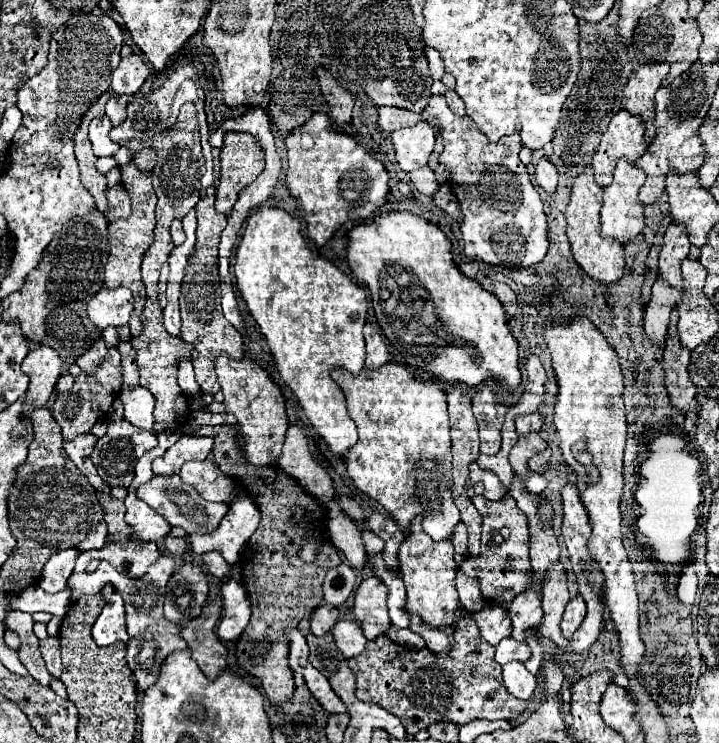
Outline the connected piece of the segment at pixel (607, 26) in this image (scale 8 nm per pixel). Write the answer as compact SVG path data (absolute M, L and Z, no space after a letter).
M617 3L609 15L599 23L581 21L581 71L577 75L575 87L565 101L565 111L561 113L557 135L553 135L553 155L551 161L559 171L559 187L571 189L581 171L591 165L591 157L599 147L599 139L605 133L611 117L623 109L623 87L629 79L629 59L633 53L617 37Z

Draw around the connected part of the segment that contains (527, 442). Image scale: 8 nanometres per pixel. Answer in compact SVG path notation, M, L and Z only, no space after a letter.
M529 435L529 437L521 437L519 441L517 441L517 445L511 449L511 455L509 455L509 463L511 463L511 467L513 467L513 471L515 471L515 475L517 477L521 477L523 479L523 483L527 483L527 479L529 479L529 475L527 475L527 471L529 471L529 465L527 465L527 461L533 457L533 455L537 455L537 453L541 453L543 449L547 449L547 443L539 437L539 435Z

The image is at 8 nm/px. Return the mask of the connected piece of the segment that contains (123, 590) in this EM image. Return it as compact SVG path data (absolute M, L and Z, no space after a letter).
M163 555L163 557L159 557L159 561L155 561L155 565L151 565L151 569L143 577L129 579L129 577L123 577L121 573L117 573L111 565L107 565L107 561L101 561L97 571L83 573L83 575L71 575L69 583L67 583L67 587L75 589L73 599L77 599L81 595L93 595L95 593L95 585L99 585L99 583L103 583L103 585L111 583L123 595L123 599L125 599L127 633L129 633L125 661L127 661L129 669L133 671L133 677L135 677L135 683L137 683L137 691L145 691L151 685L155 685L163 661L171 653L183 651L187 647L183 637L179 635L179 625L167 621L165 615L163 615L165 587L167 587L167 581L169 581L173 569L175 569L175 561L171 557L167 557L167 555Z

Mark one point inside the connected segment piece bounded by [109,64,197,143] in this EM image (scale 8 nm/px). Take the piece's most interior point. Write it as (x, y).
(147, 115)

